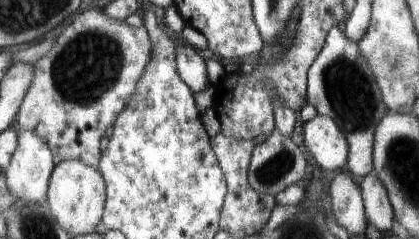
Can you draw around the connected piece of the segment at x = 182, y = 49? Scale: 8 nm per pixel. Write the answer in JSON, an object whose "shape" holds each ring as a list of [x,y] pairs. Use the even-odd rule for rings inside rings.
{"shape":[[[191,44],[176,45],[176,66],[179,77],[193,93],[211,84],[206,74],[204,59]]]}

